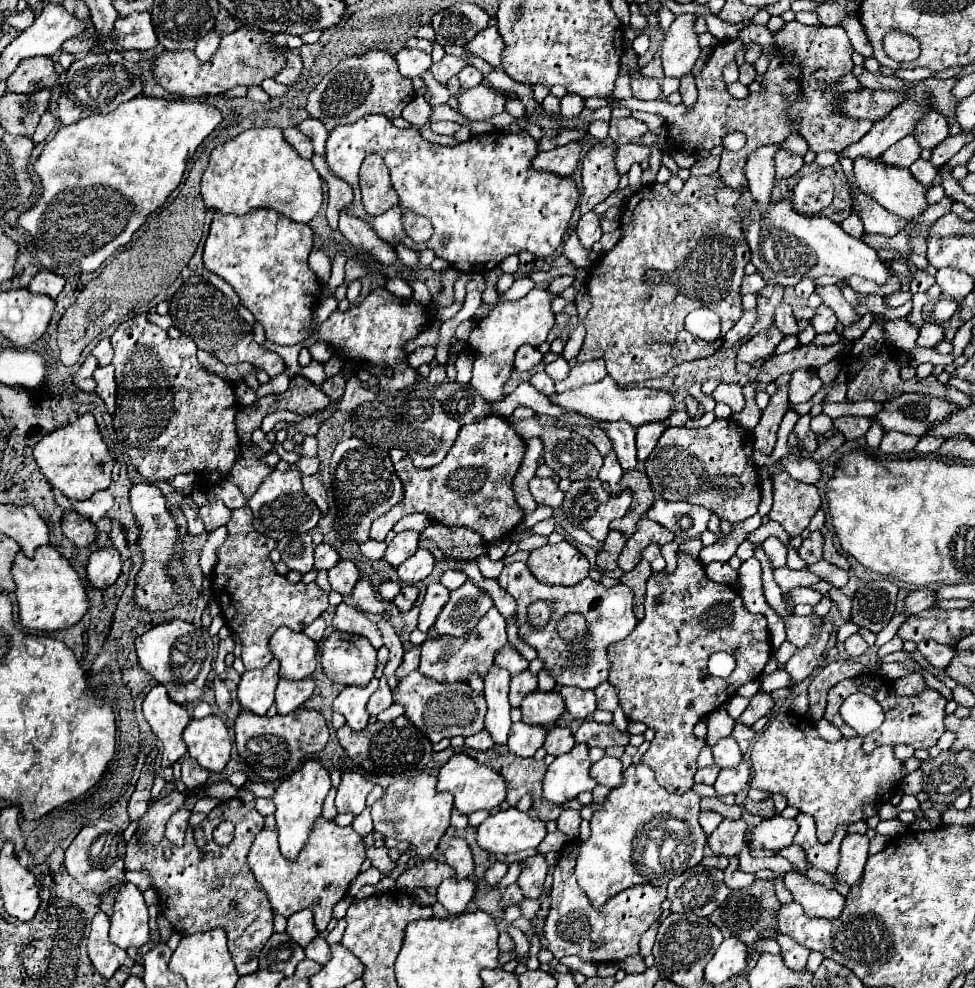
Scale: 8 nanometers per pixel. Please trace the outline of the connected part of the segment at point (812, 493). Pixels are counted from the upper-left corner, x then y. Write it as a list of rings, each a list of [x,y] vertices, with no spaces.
[[[786,472],[774,478],[774,503],[768,515],[780,522],[790,536],[800,534],[810,524],[818,506],[820,496],[816,486],[796,482]]]

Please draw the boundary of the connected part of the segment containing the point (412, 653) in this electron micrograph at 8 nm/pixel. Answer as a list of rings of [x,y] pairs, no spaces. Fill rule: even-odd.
[[[412,648],[412,650],[408,650],[408,652],[404,654],[402,664],[400,664],[398,670],[396,670],[398,680],[402,680],[404,676],[408,676],[412,670],[418,670],[418,660],[420,660],[420,648]]]

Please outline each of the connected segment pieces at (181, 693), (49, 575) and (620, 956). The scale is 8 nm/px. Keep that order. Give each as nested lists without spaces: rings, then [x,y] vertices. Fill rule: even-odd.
[[[182,620],[162,622],[136,638],[136,652],[138,652],[140,666],[158,684],[162,684],[168,690],[170,700],[174,700],[176,704],[182,704],[182,706],[200,700],[208,674],[214,664],[214,642],[208,636],[208,644],[206,644],[206,636],[204,636],[202,628],[198,628],[190,622],[182,622]]]
[[[42,546],[34,552],[34,558],[26,558],[22,552],[14,558],[12,578],[16,582],[16,600],[20,624],[30,630],[64,630],[76,624],[88,610],[86,586],[76,570],[58,554],[52,546]]]
[[[572,840],[564,846],[560,862],[554,870],[552,884],[552,906],[544,924],[544,936],[548,940],[548,948],[560,960],[568,954],[578,954],[582,960],[590,960],[594,964],[600,962],[622,962],[624,958],[638,954],[640,936],[658,920],[660,904],[666,900],[666,890],[650,884],[640,884],[630,890],[616,894],[602,912],[590,908],[590,902],[582,888],[576,882],[574,866],[578,854],[578,840]]]

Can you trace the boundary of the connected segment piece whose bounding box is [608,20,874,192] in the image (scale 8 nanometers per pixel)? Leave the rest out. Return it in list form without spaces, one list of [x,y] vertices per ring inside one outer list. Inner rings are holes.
[[[796,20],[788,22],[782,30],[772,32],[774,36],[774,52],[770,54],[768,70],[762,76],[762,92],[748,94],[748,98],[738,100],[728,92],[728,84],[722,78],[724,66],[734,62],[738,50],[748,50],[746,44],[738,40],[726,40],[718,44],[706,62],[704,70],[696,78],[698,100],[694,106],[685,108],[682,104],[672,106],[667,101],[655,103],[638,98],[628,100],[610,100],[610,108],[626,106],[631,111],[637,110],[661,115],[666,119],[668,136],[674,140],[679,150],[694,152],[702,150],[702,146],[720,146],[722,136],[728,132],[742,132],[746,136],[746,144],[738,152],[722,152],[720,174],[726,184],[734,190],[748,190],[748,180],[744,174],[746,156],[754,152],[754,148],[766,144],[780,144],[786,136],[798,132],[808,142],[810,150],[816,154],[832,150],[842,152],[846,146],[858,142],[874,122],[870,120],[850,120],[850,116],[842,116],[842,112],[834,112],[830,108],[830,100],[842,100],[844,92],[834,90],[834,84],[846,74],[854,70],[852,62],[852,44],[842,26],[824,28],[824,26],[804,26]]]

